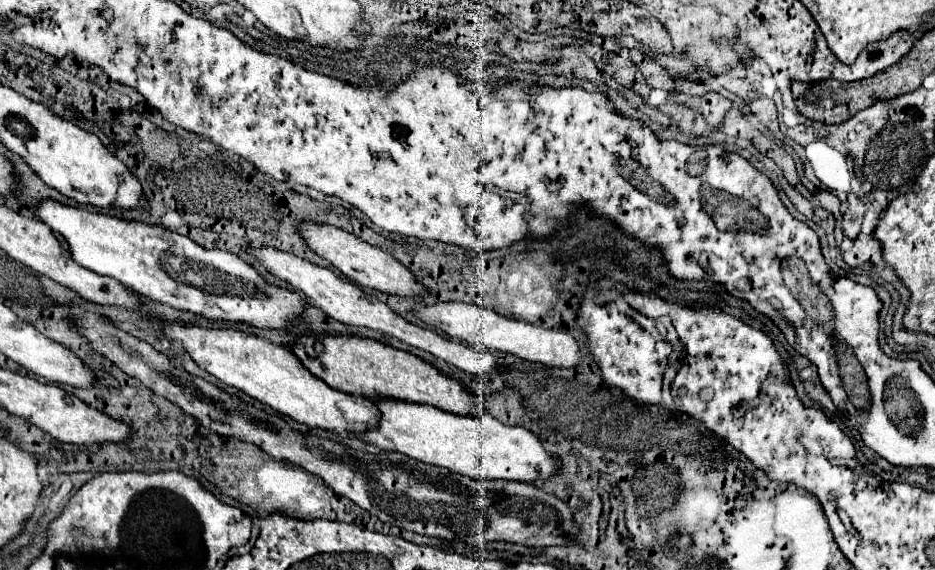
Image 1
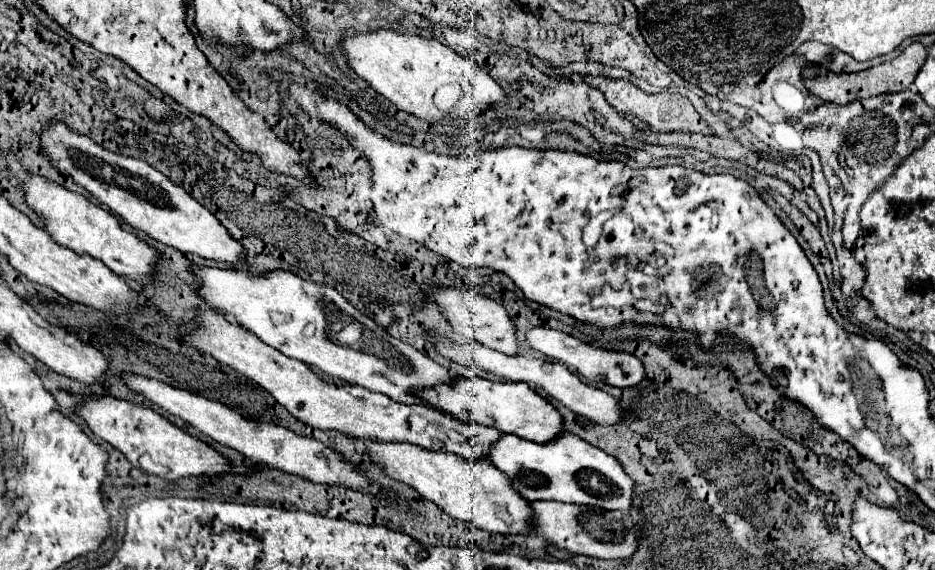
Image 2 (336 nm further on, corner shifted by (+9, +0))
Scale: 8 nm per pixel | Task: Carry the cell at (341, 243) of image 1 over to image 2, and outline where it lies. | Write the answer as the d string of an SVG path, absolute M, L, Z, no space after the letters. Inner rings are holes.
M432 287L430 299L440 307L444 319L450 323L450 327L456 333L468 335L474 341L480 341L484 347L500 351L504 355L516 355L518 353L514 323L512 323L510 315L506 313L506 309L500 303L496 303L494 299L478 295L474 291L456 289L456 287Z

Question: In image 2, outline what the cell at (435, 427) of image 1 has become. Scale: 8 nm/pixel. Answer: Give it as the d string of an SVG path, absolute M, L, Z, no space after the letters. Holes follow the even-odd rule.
M562 431L556 439L544 445L516 435L502 435L496 441L496 447L492 447L488 463L508 475L512 489L530 501L544 499L622 511L630 509L632 503L632 479L624 473L622 465L612 455L568 431Z

